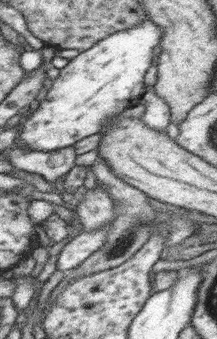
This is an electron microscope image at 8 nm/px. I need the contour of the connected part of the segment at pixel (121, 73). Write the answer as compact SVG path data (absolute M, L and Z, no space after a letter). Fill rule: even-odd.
M146 18L129 29L106 35L106 38L69 60L68 64L60 69L58 77L53 80L52 87L46 92L46 98L39 104L38 109L20 126L17 136L26 146L24 148L50 152L73 146L86 136L100 133L107 124L106 119L115 118L124 109L138 105L142 99L142 90L145 88L144 74L152 66L152 49L160 44L162 35L163 28Z

